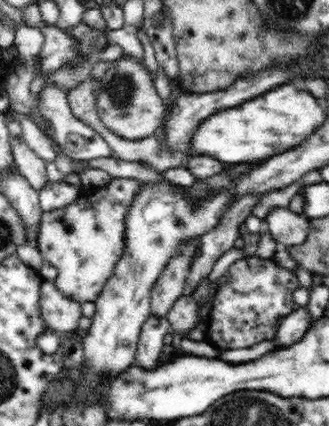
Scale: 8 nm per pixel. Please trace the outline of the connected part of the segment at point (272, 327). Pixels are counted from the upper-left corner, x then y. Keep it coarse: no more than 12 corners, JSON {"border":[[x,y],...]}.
{"border":[[257,254],[219,278],[207,328],[221,352],[273,340],[298,307],[293,272]]}

